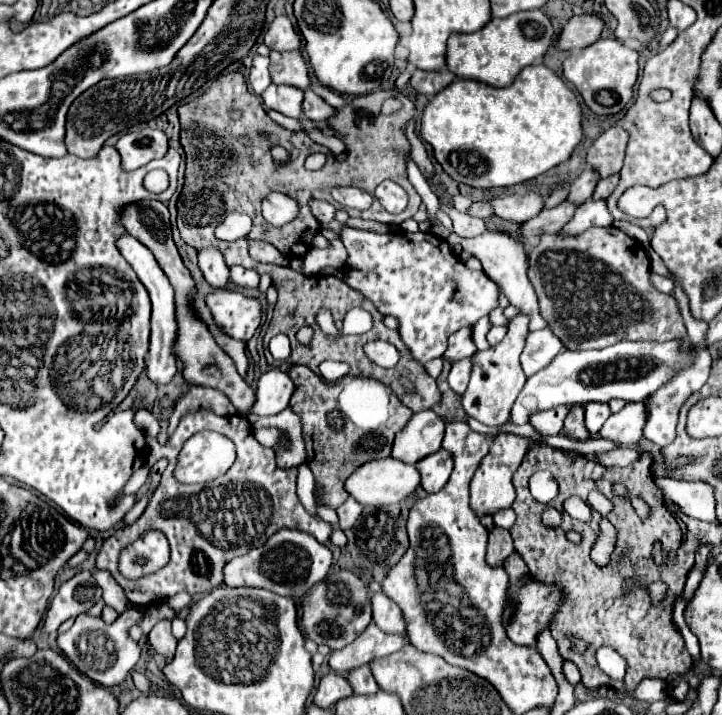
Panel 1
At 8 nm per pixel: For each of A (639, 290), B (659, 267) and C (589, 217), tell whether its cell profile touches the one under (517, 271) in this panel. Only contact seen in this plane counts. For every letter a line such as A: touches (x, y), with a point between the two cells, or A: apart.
A: touches (534, 292)
B: apart
C: apart

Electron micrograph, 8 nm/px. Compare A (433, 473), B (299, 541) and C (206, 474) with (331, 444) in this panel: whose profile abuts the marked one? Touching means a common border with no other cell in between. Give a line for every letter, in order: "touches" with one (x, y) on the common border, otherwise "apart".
A: apart
B: apart
C: apart

